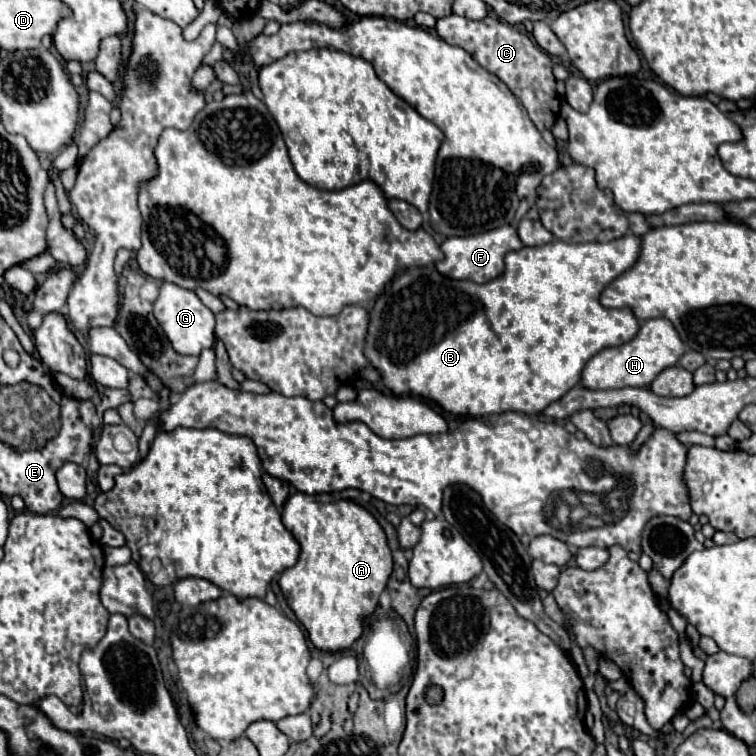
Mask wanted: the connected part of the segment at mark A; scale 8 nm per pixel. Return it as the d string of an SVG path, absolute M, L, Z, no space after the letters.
M293 494L283 508L283 524L295 536L301 546L299 560L293 568L287 568L279 576L281 592L295 612L297 620L305 626L309 640L321 652L345 652L353 646L355 640L363 634L363 622L377 608L379 596L387 586L387 580L393 570L391 550L387 538L377 520L359 504L351 500L339 500L321 504L309 494Z

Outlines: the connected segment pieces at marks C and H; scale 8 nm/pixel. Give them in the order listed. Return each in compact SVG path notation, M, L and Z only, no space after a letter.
M451 14L451 16L439 18L435 30L439 32L439 36L445 42L449 42L453 46L461 46L485 70L489 70L491 74L501 78L501 82L505 82L509 86L509 90L513 90L513 94L517 94L517 98L523 104L523 108L527 110L531 122L539 130L553 126L553 122L559 116L559 96L557 96L557 88L555 88L553 62L551 62L549 54L545 54L545 50L541 50L537 44L531 42L531 38L527 34L521 34L519 30L515 30L507 22L501 22L493 14L485 16L483 20L469 20L469 18Z
M665 318L645 320L631 342L615 348L605 348L599 354L595 354L583 368L581 384L589 390L613 390L627 386L647 388L661 370L675 366L681 354L683 354L683 342L679 334L673 330L673 324L669 320Z

